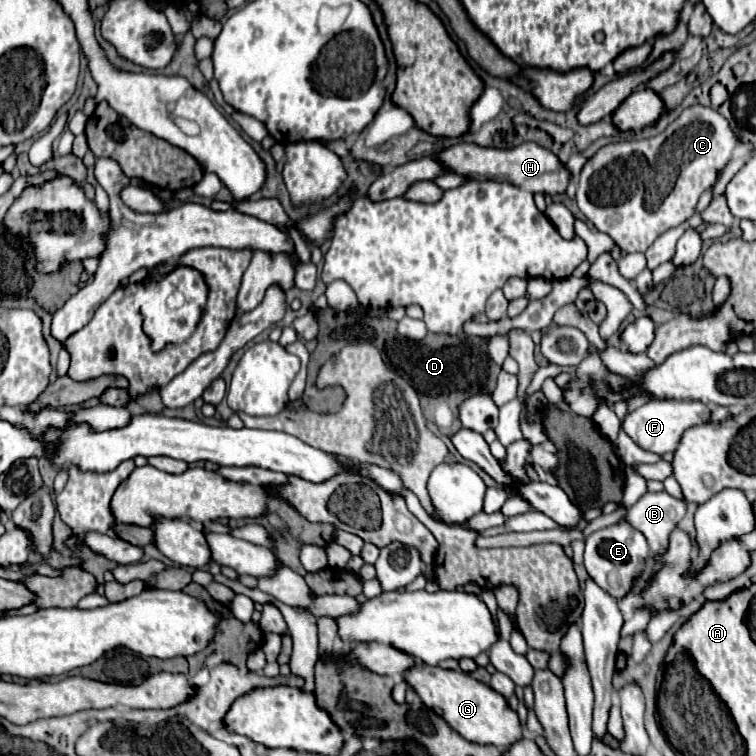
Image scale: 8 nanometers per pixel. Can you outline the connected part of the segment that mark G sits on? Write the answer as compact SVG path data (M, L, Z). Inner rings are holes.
M417 664L409 670L409 674L405 674L405 680L411 688L415 688L427 708L435 710L441 718L445 718L447 724L469 742L493 744L505 750L509 748L509 744L513 744L513 740L521 740L523 736L523 724L519 722L517 712L509 708L505 696L493 692L493 688L475 680L467 672Z

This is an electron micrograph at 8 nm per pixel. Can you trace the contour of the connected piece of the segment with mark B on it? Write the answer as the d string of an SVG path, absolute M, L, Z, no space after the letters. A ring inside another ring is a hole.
M665 490L643 494L627 512L625 520L649 542L653 559L666 552L667 536L687 512L687 502Z

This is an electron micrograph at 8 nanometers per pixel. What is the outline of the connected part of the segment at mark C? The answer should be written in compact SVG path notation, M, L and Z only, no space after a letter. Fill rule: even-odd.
M691 106L663 134L599 148L579 174L575 200L587 220L609 234L621 250L645 252L657 236L695 214L699 196L715 184L717 172L727 166L737 142L729 122L717 110Z

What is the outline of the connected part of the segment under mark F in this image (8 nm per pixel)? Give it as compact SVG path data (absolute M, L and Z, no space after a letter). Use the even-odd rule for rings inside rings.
M649 400L645 406L637 408L633 414L625 416L623 430L633 438L635 444L639 444L643 450L665 454L673 452L677 448L677 442L681 434L697 424L705 424L711 418L711 410L707 410L705 404L699 400Z

